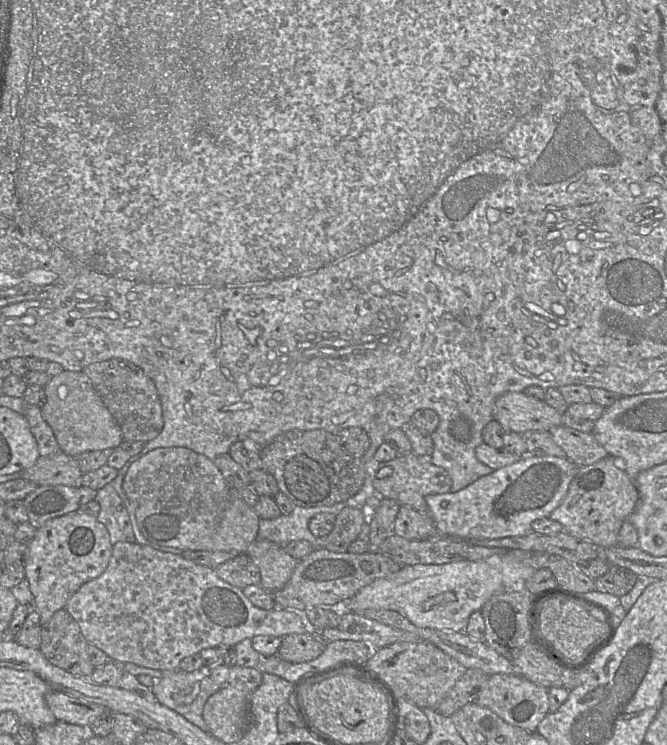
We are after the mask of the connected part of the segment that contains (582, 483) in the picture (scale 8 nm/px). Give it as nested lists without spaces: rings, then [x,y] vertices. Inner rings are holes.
[[[612,456],[591,465],[578,467],[568,493],[549,518],[559,522],[570,535],[601,547],[618,545],[619,532],[625,520],[635,510],[639,492],[635,482]]]

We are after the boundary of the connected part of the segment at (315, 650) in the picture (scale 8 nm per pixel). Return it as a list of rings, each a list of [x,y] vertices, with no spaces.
[[[321,632],[289,634],[282,638],[278,656],[291,663],[309,662],[325,651],[327,643]]]

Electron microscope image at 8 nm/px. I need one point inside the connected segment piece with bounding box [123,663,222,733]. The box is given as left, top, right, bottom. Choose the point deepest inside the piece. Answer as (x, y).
(186, 693)

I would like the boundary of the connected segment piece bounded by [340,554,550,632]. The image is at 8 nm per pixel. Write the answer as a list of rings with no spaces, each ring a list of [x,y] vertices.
[[[533,554],[522,560],[512,560],[504,555],[494,555],[481,561],[456,561],[445,564],[413,564],[403,566],[398,572],[374,580],[360,589],[353,597],[344,600],[341,611],[359,613],[366,609],[394,610],[408,618],[419,627],[428,627],[445,631],[462,632],[465,630],[470,615],[500,592],[524,589],[526,581],[534,573],[547,566],[549,554]]]

